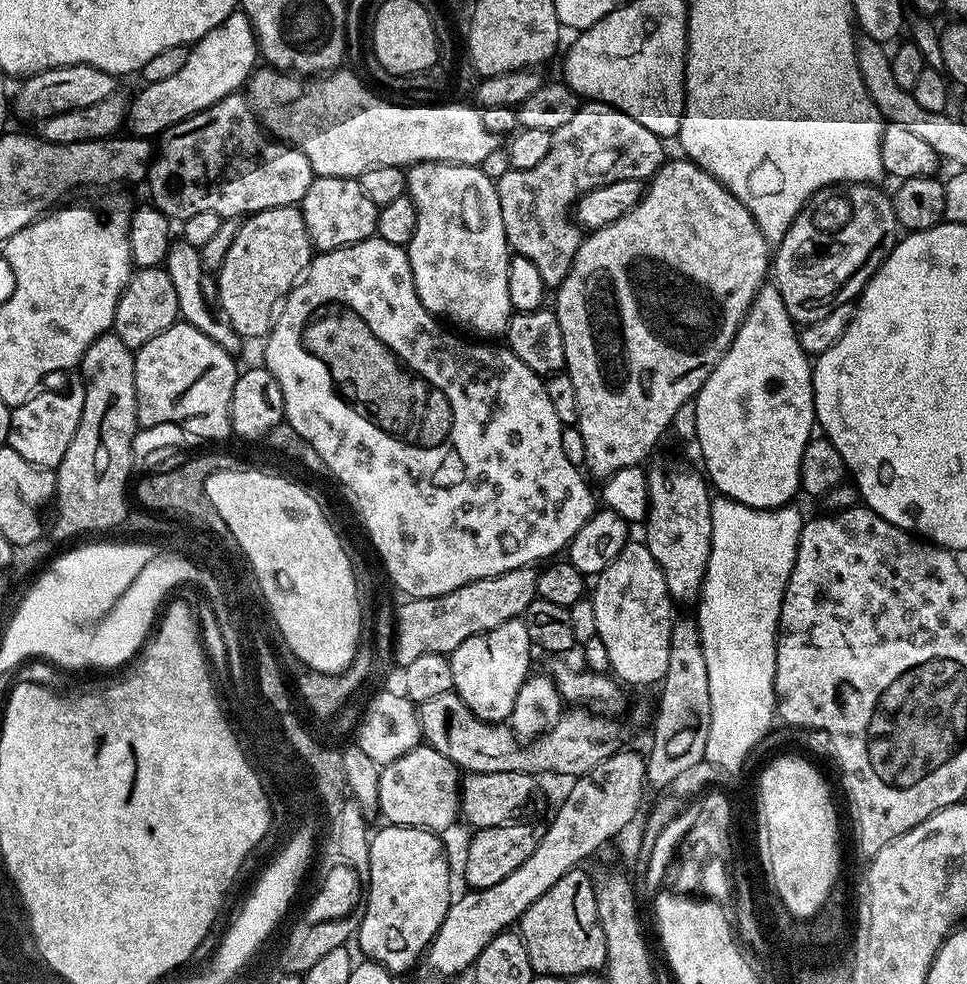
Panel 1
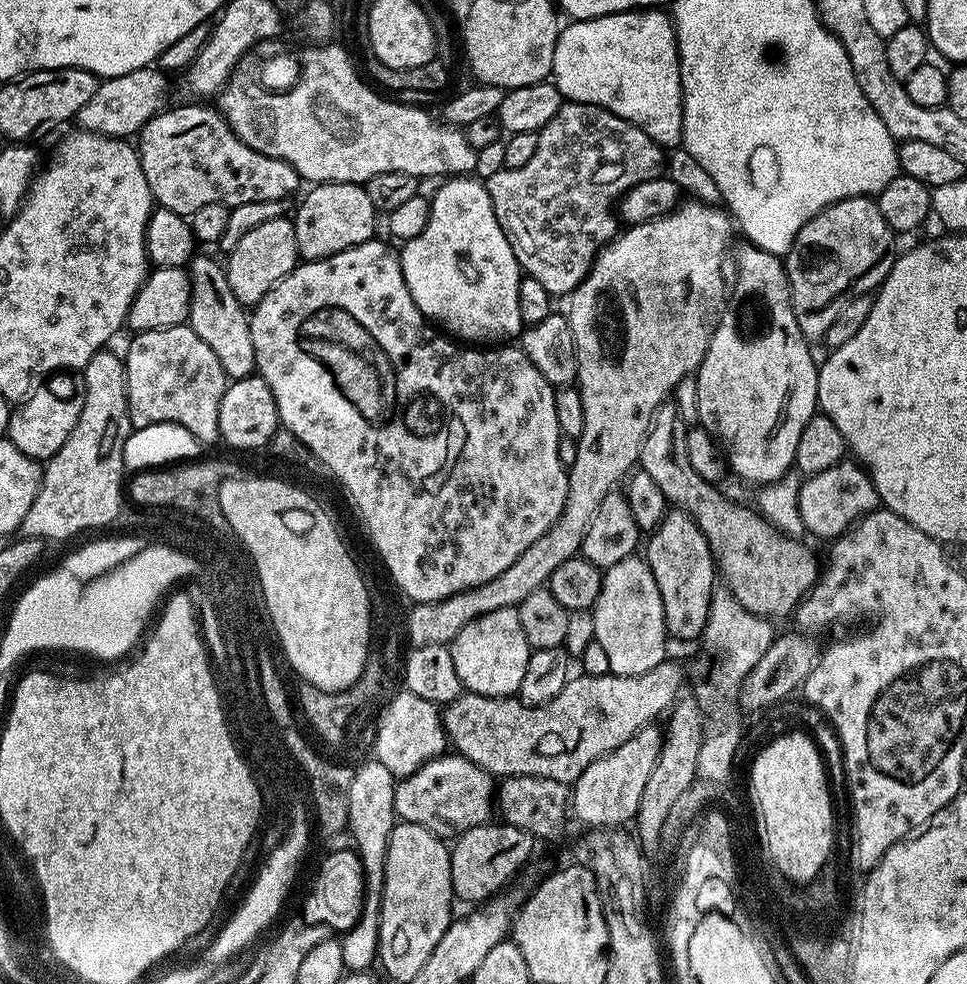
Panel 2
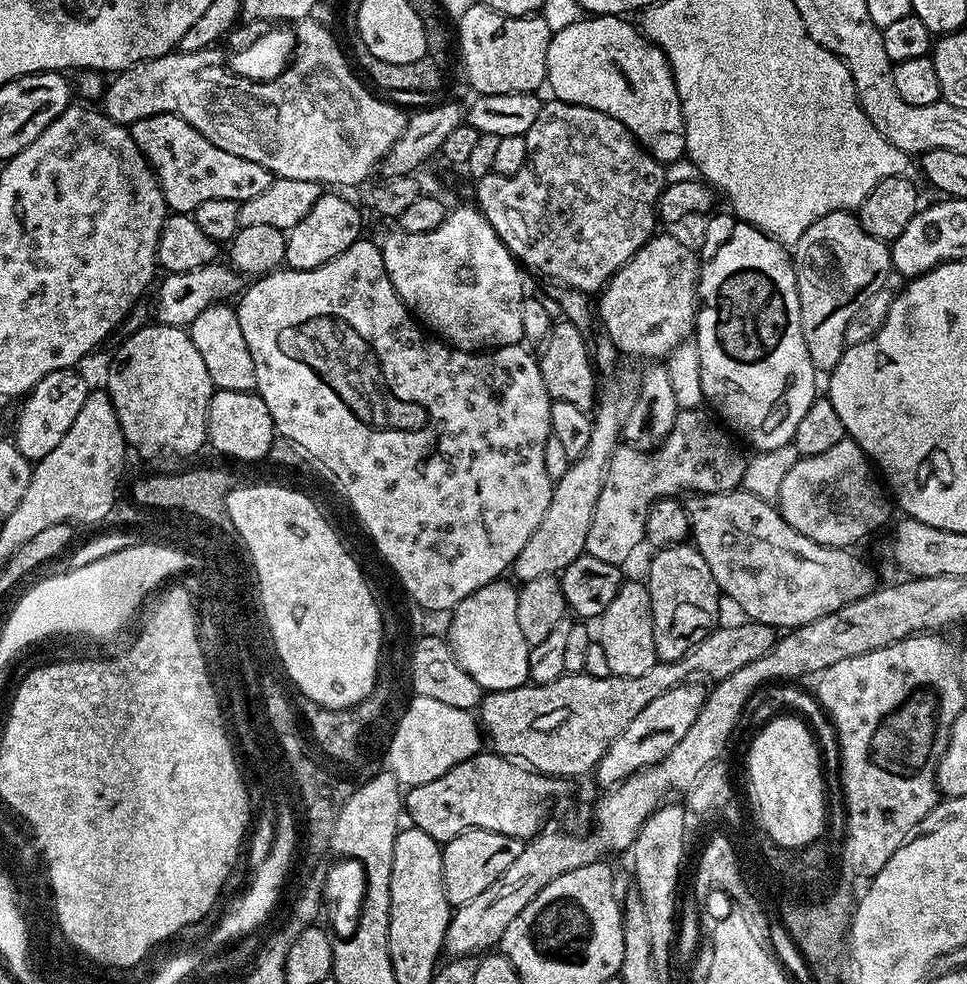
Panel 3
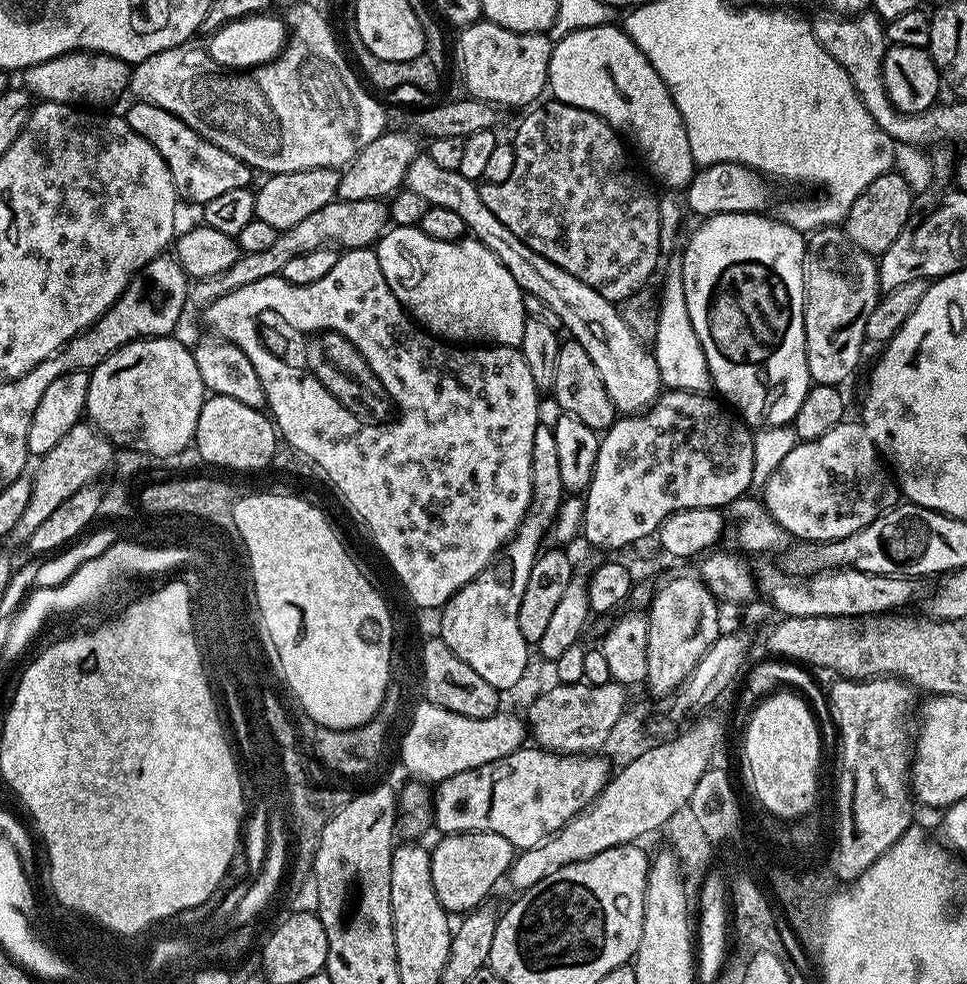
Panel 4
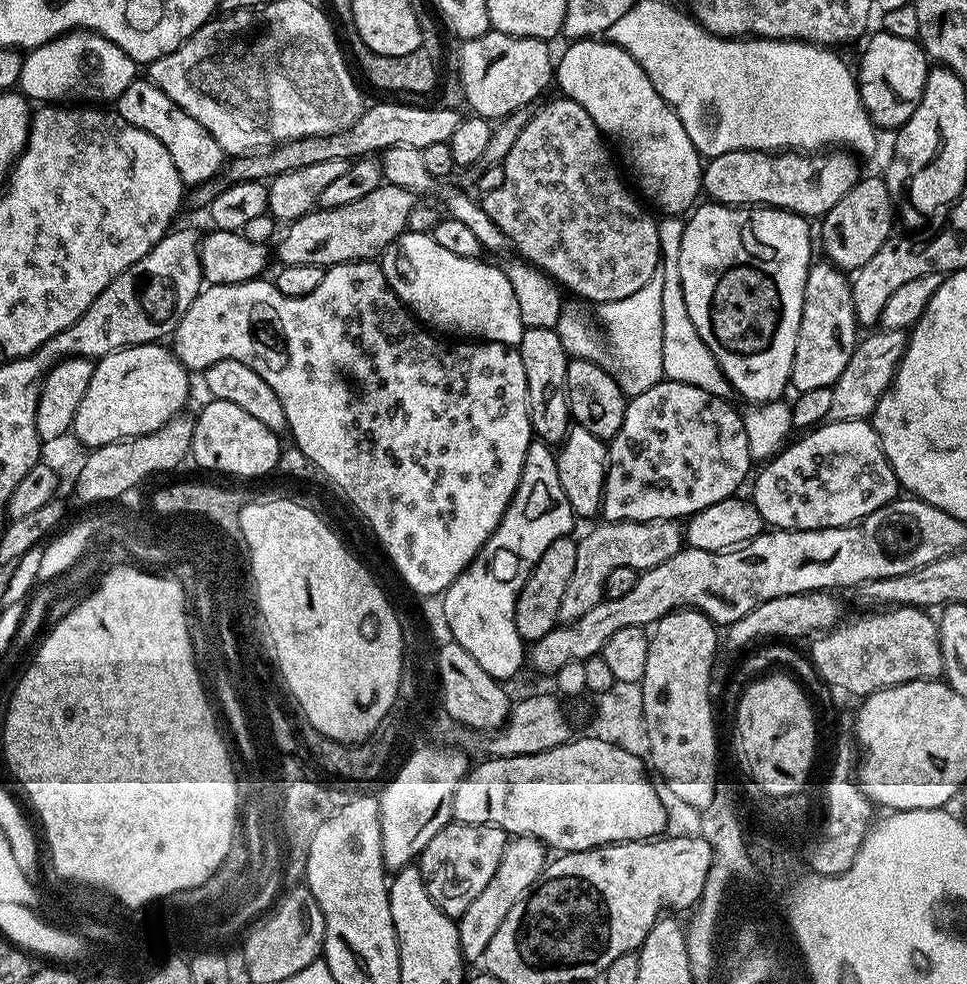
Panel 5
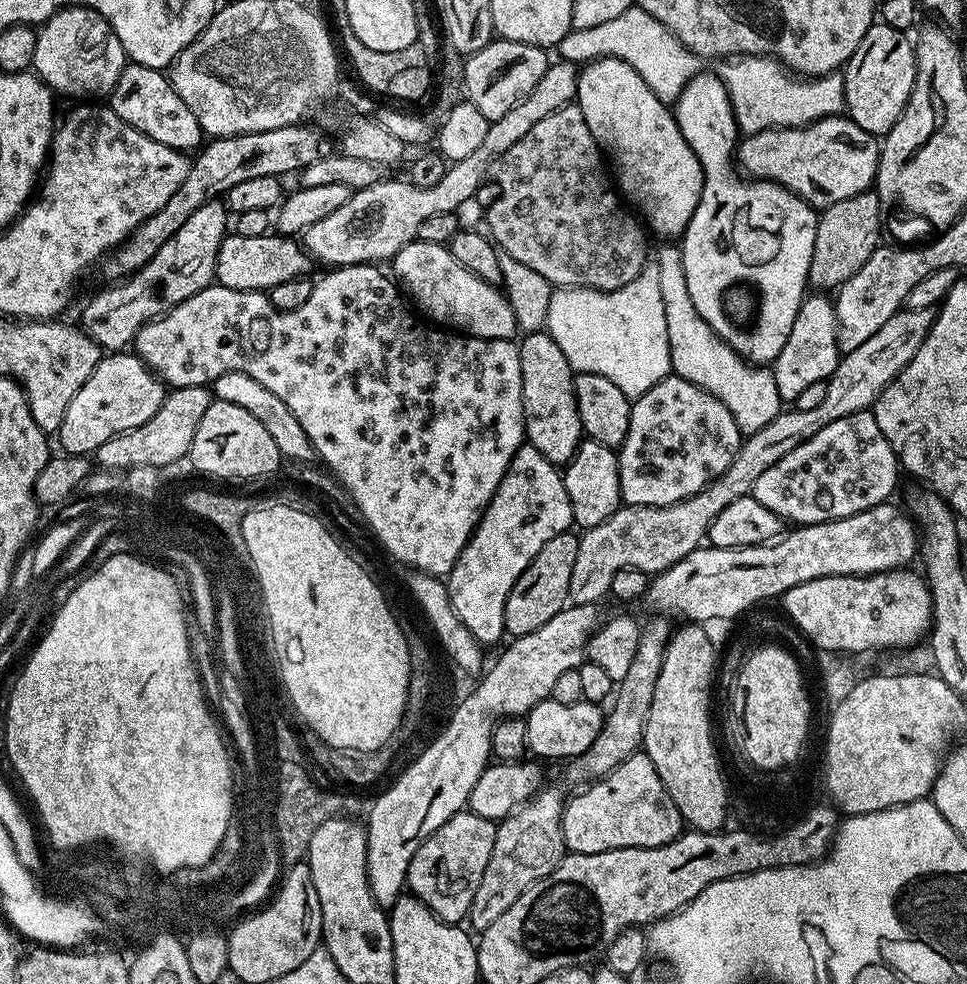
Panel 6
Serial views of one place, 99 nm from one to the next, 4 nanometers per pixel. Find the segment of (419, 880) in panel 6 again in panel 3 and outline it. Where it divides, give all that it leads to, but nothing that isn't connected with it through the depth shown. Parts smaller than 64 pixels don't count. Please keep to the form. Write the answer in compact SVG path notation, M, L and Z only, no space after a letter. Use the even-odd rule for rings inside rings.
M468 828L454 839L447 841L442 848L442 882L446 890L446 898L453 909L466 906L482 890L490 890L502 874L514 863L514 858L522 854L525 841L514 838L510 834L498 834L494 830Z

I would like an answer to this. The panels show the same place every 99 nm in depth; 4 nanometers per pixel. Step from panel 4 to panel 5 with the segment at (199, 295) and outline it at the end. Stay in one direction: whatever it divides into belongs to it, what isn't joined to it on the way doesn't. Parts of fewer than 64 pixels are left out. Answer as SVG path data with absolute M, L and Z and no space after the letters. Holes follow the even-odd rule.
M382 182L370 194L346 206L333 208L317 207L287 225L288 228L275 241L274 256L284 266L306 266L313 264L325 270L334 264L352 264L356 260L375 261L380 253L405 232L410 210L418 203L417 193L402 190L402 186Z

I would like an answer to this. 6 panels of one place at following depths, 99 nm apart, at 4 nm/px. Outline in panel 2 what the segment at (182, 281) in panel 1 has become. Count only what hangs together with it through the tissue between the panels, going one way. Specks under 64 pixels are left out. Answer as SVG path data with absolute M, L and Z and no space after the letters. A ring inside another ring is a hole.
M193 255L186 271L192 283L192 305L188 311L187 323L214 350L222 370L229 381L241 380L256 372L254 338L250 338L250 316L245 305L234 298L230 290L227 271L212 256Z

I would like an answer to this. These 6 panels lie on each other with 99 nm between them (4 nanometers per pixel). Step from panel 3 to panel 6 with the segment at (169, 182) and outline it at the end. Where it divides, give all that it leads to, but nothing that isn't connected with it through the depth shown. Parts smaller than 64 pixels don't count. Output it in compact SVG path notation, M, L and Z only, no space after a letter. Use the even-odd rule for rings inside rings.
M128 62L112 88L110 100L110 107L122 121L175 152L191 153L199 149L205 139L206 133L200 129L198 118L194 118L190 106L178 98L178 90L174 90L171 79L159 68Z

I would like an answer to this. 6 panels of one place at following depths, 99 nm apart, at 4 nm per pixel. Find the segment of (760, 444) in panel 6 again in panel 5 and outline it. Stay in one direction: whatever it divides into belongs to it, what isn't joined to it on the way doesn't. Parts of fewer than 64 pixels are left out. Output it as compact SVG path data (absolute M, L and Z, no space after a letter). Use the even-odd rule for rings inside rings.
M872 330L869 332L872 333L865 340L863 337L857 343L850 362L846 364L846 370L842 370L842 374L831 387L834 403L830 406L829 421L868 420L876 411L882 394L892 385L892 380L896 377L896 368L900 365L904 351L908 349L909 333L898 330ZM651 520L650 522L600 522L584 537L579 537L576 549L578 558L574 562L574 575L566 591L562 593L560 620L565 624L574 622L590 610L598 601L605 599L604 583L618 566L630 566L636 573L648 568L662 566L666 558L674 558L685 547L684 529L675 520Z

